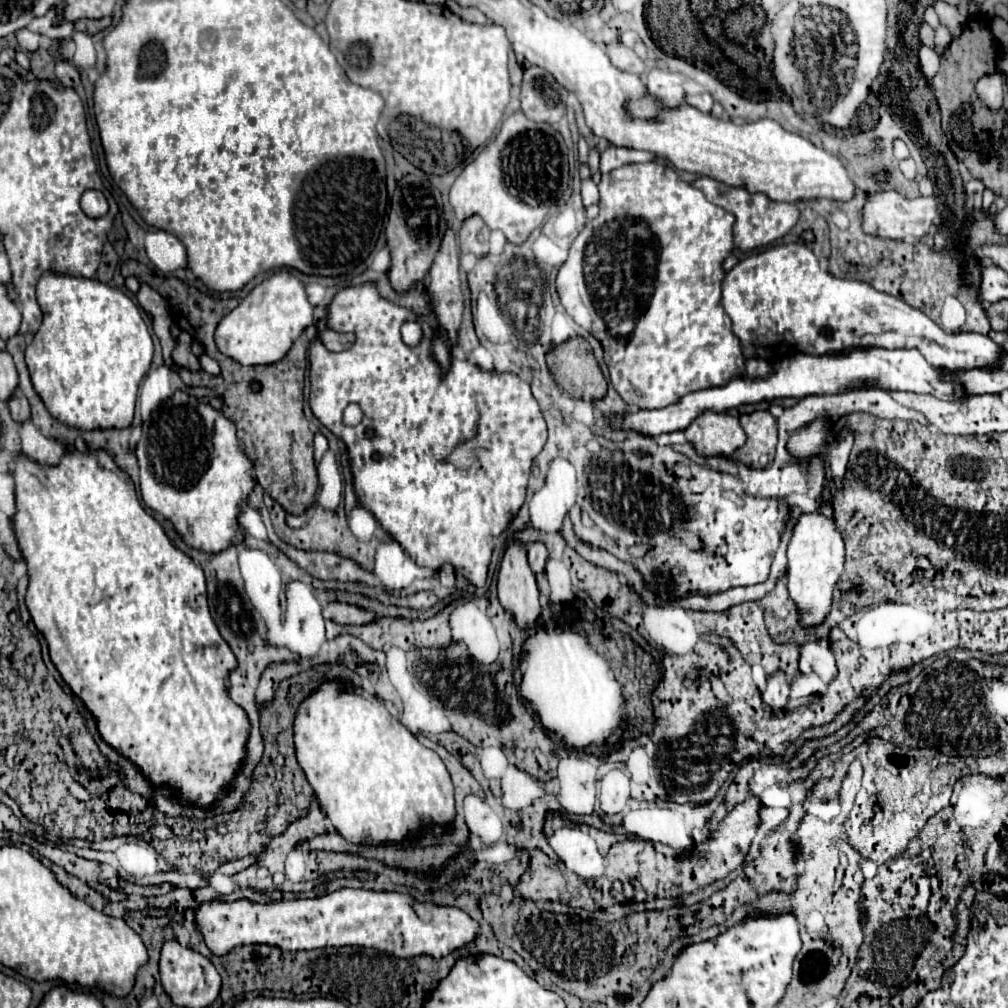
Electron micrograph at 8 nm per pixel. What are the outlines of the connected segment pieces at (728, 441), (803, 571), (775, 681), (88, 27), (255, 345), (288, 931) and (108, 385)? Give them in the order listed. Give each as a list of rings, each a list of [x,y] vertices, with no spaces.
[[[703,412],[695,422],[685,430],[685,438],[697,454],[709,456],[733,456],[733,452],[745,444],[745,432],[739,420],[731,414]]]
[[[803,514],[795,524],[787,558],[789,558],[787,588],[799,612],[799,626],[817,628],[825,622],[825,618],[831,612],[833,590],[839,582],[845,562],[845,546],[835,520],[829,520],[823,514]]]
[[[777,672],[767,680],[765,692],[763,692],[763,704],[771,710],[783,710],[789,702],[789,684],[785,682],[783,672]]]
[[[101,18],[101,20],[79,20],[75,22],[75,28],[81,30],[81,32],[87,32],[87,34],[97,34],[101,30],[105,30],[107,26],[111,26],[111,18]]]
[[[287,270],[273,274],[255,286],[241,304],[229,312],[217,326],[215,342],[221,354],[237,360],[243,366],[273,364],[281,360],[293,342],[313,324],[313,306],[307,300],[303,284]]]
[[[343,888],[323,898],[313,900],[281,900],[275,904],[253,904],[249,900],[237,902],[205,902],[197,908],[197,924],[205,936],[207,946],[215,954],[227,954],[231,948],[239,944],[271,944],[281,950],[313,950],[323,946],[361,946],[375,948],[379,952],[397,956],[397,958],[413,958],[413,956],[433,956],[441,958],[449,952],[463,948],[477,940],[479,924],[459,908],[443,908],[429,902],[417,902],[409,894],[399,892],[373,892],[373,890],[353,890]]]
[[[45,272],[41,276],[37,284],[37,300],[43,310],[43,324],[37,332],[39,340],[27,346],[25,362],[29,366],[33,386],[49,414],[57,422],[77,430],[131,426],[139,382],[149,372],[153,360],[153,340],[133,300],[121,290],[99,280],[53,272]]]

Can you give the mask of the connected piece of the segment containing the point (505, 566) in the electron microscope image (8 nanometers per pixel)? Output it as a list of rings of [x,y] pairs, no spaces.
[[[513,544],[507,548],[501,560],[497,588],[501,606],[513,616],[519,628],[529,628],[537,622],[541,614],[539,590],[523,544]]]

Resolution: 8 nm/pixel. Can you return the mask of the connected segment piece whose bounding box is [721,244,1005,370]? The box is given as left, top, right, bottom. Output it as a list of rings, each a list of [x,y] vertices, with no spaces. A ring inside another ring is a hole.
[[[805,244],[775,246],[761,254],[753,254],[737,262],[723,280],[723,310],[733,320],[733,334],[741,340],[741,350],[747,358],[763,358],[767,362],[777,362],[795,352],[805,354],[827,354],[851,346],[881,346],[881,348],[917,348],[925,360],[933,366],[945,366],[949,370],[969,370],[969,368],[989,368],[995,366],[1005,354],[1003,346],[995,344],[983,334],[945,334],[929,316],[921,310],[911,308],[903,300],[877,292],[865,282],[841,280],[823,272],[815,254]]]

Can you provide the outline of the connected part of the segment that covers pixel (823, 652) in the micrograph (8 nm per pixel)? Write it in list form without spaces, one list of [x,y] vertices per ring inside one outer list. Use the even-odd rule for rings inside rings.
[[[809,642],[801,646],[801,660],[799,660],[799,670],[803,674],[815,672],[825,684],[833,682],[837,678],[837,664],[831,648],[821,642]]]

